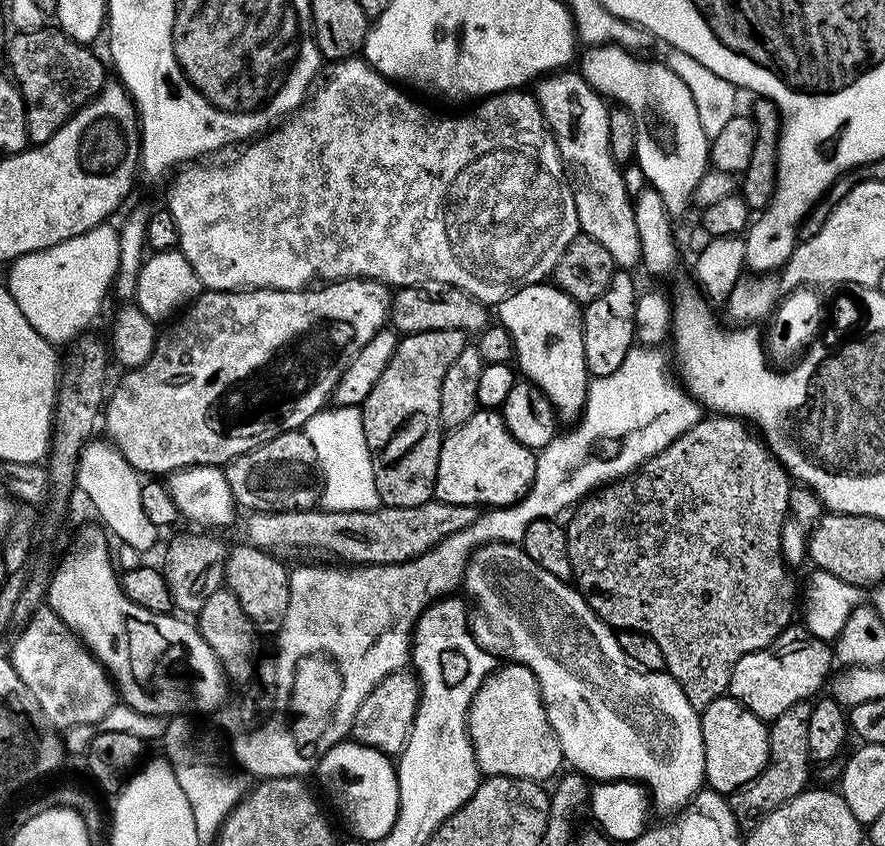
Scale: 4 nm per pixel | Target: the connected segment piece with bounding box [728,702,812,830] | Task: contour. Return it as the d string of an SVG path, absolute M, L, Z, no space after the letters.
M811 703L795 704L790 706L790 710L786 710L786 714L771 721L768 730L768 741L770 742L768 767L762 770L762 774L758 774L758 778L754 778L746 786L742 786L728 796L728 805L730 810L734 810L734 818L740 823L741 829L757 828L762 822L762 818L766 818L782 805L789 804L799 792L803 792L809 787L808 723L811 710Z

